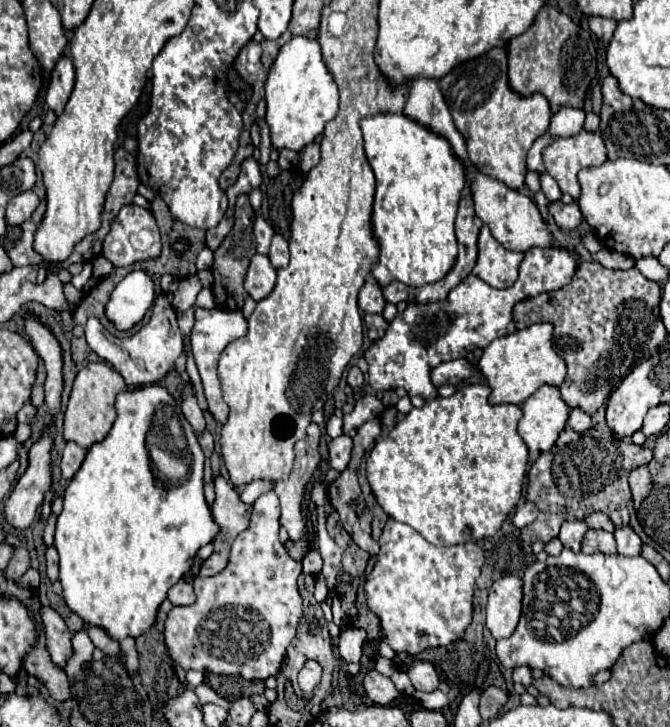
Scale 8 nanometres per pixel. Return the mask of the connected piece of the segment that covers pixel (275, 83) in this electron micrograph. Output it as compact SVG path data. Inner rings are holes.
M294 36L282 46L266 78L266 104L264 120L270 126L272 160L278 160L278 152L282 148L300 152L312 144L318 134L322 134L326 122L338 112L338 88L328 72L318 40Z

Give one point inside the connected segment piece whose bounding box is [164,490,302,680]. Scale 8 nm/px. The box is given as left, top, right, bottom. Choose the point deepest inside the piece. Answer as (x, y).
(243, 619)

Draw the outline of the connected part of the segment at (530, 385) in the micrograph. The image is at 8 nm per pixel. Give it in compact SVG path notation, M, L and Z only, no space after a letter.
M548 322L532 324L524 330L516 330L510 336L494 340L484 348L482 358L478 360L478 370L492 388L490 404L522 404L532 396L542 384L560 386L566 378L566 364L552 348L552 326Z

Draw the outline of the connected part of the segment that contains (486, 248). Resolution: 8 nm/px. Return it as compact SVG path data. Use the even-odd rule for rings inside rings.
M482 226L478 236L478 262L472 272L494 288L510 288L518 278L518 266L522 258L522 252L506 250L490 234L490 228Z

